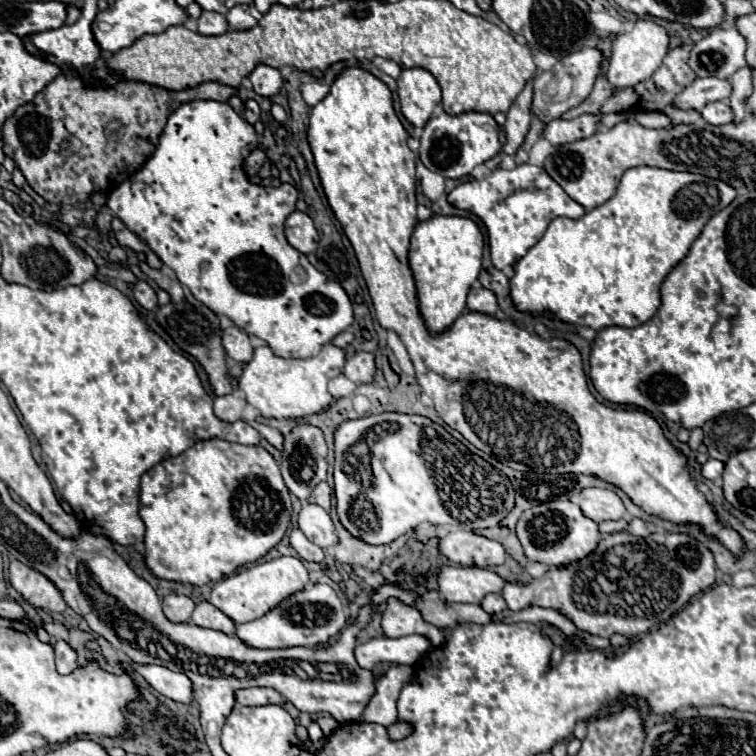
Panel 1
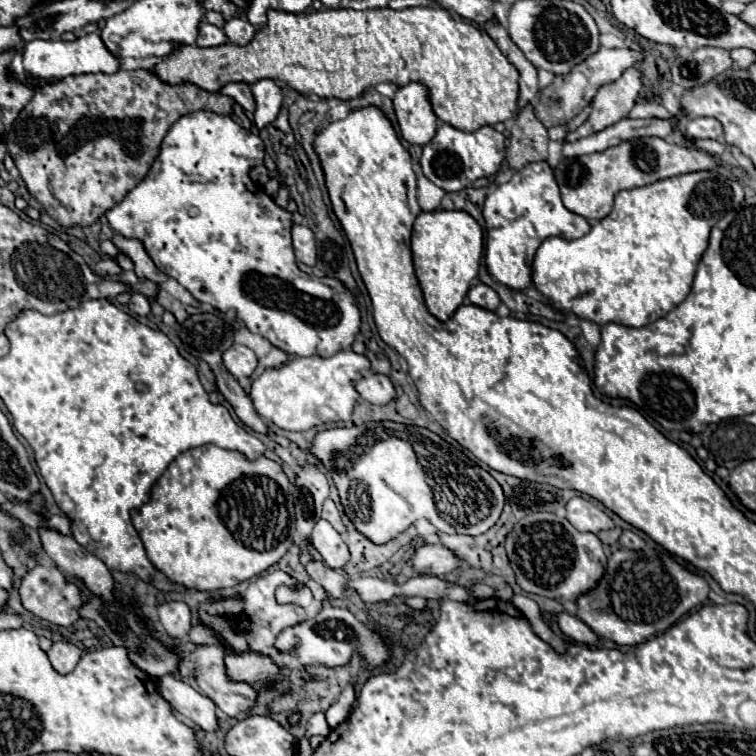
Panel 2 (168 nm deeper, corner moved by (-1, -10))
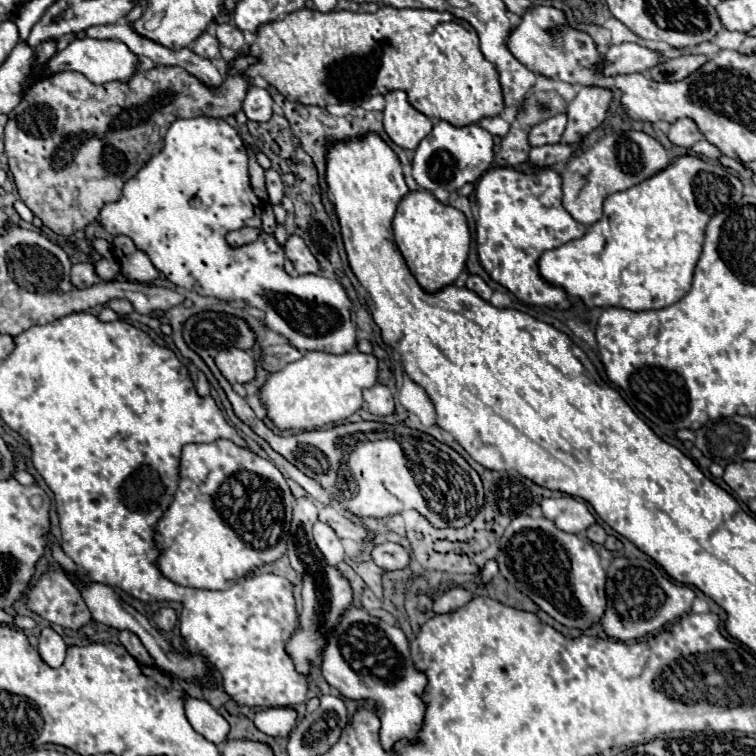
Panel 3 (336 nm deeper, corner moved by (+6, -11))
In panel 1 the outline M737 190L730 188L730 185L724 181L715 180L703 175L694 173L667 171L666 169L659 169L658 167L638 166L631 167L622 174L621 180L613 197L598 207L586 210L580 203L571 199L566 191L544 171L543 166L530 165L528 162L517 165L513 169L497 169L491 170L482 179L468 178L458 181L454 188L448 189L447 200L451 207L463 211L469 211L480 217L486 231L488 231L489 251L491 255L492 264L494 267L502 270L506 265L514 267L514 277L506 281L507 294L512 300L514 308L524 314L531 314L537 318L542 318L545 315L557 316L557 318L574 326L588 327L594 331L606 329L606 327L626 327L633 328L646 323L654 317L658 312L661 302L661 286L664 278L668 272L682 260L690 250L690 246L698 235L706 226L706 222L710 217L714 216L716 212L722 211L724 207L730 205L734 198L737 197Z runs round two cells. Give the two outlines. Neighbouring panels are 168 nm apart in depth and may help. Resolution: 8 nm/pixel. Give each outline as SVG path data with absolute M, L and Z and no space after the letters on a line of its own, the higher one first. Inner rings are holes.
M528 162L517 165L513 169L497 167L482 179L468 178L458 181L454 188L448 189L447 200L451 207L469 211L482 219L482 223L488 231L488 239L490 239L489 251L492 264L500 270L504 269L506 265L514 266L518 259L521 259L531 247L534 247L544 236L544 232L553 219L556 217L578 219L587 212L580 203L566 194L566 191L544 171L543 166L530 165Z
M631 167L622 174L613 197L587 210L578 219L556 217L538 243L516 261L514 277L506 281L514 308L537 318L545 315L594 331L606 327L633 328L646 323L658 312L661 286L668 272L682 260L690 246L716 212L737 197L737 190L724 181L694 173L667 171L658 167Z

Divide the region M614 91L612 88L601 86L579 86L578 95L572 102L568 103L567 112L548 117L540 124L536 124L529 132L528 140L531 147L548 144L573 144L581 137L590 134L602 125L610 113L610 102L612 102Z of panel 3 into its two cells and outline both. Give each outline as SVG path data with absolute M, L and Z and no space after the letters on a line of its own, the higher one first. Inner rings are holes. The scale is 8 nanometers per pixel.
M579 86L578 95L568 103L568 123L561 144L573 144L602 125L610 113L614 91L601 86Z
M559 113L548 117L540 124L536 124L529 132L528 140L531 147L561 143L562 133L566 129L568 116Z

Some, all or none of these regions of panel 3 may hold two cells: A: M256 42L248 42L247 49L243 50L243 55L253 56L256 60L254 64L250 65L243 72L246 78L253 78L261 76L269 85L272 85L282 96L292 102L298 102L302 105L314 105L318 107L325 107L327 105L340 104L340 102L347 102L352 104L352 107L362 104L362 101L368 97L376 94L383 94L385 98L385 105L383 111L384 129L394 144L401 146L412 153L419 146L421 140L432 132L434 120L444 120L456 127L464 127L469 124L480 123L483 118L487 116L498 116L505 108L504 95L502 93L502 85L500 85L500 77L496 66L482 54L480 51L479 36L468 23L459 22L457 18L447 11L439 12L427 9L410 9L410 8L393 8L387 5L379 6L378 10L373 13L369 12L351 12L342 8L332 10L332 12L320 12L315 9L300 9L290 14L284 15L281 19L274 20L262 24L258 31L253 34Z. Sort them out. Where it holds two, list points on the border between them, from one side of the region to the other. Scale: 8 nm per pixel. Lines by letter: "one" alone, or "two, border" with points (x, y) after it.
A: two, border (384, 95), (388, 91), (401, 89), (407, 96), (407, 100), (414, 107), (433, 120)

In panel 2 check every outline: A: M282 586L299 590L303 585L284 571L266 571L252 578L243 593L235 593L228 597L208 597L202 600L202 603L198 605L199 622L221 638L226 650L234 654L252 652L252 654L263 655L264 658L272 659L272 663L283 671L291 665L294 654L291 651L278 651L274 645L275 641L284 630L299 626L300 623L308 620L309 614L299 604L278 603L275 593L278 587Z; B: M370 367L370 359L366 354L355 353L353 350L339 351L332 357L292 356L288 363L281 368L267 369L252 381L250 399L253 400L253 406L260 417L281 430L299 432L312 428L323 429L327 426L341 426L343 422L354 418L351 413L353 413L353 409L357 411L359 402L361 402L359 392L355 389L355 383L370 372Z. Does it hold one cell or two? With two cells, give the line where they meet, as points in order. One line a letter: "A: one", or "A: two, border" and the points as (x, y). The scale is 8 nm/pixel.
A: one
B: one

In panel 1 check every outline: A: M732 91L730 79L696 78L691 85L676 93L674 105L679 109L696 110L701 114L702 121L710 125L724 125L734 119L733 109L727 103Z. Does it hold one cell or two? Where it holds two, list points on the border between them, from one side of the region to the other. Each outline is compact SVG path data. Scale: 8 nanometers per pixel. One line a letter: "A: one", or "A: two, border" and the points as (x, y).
A: two, border (726, 102), (715, 100), (709, 102), (698, 111)

